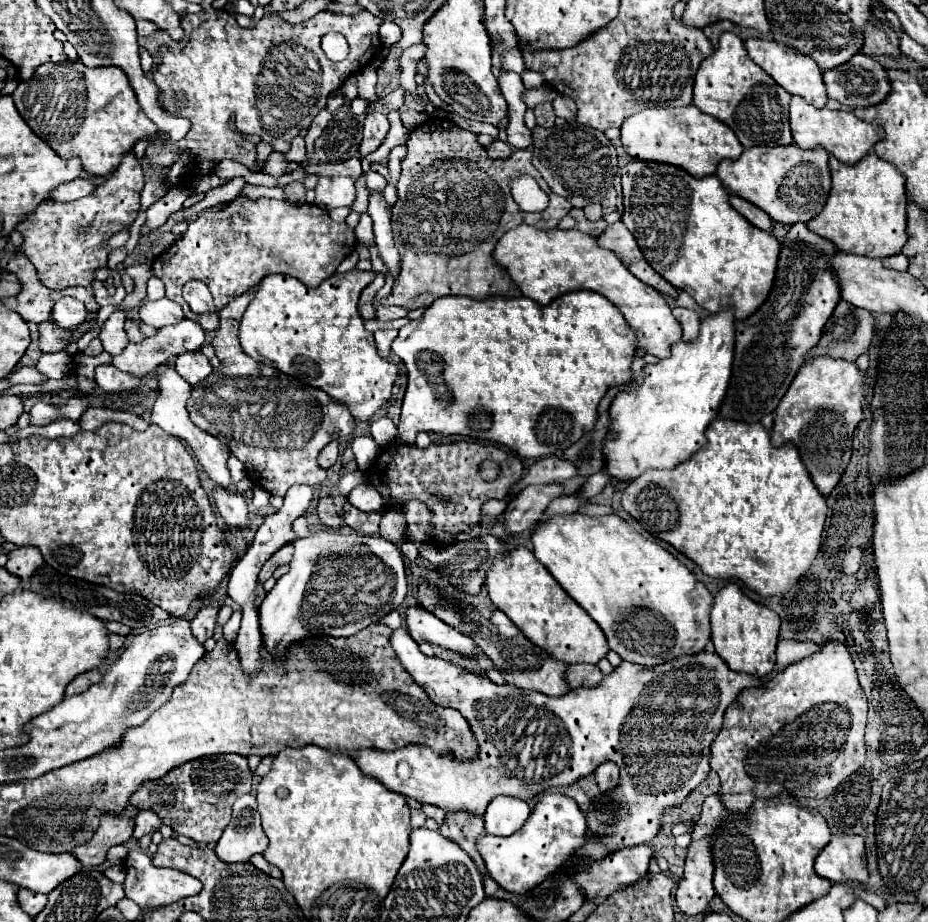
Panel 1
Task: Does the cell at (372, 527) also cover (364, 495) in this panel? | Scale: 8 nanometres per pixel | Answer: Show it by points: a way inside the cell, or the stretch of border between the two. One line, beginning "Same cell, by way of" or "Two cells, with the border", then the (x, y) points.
Two cells, with the border (347, 501), (349, 501), (353, 506), (355, 506), (355, 508), (358, 508), (363, 512), (383, 512)

